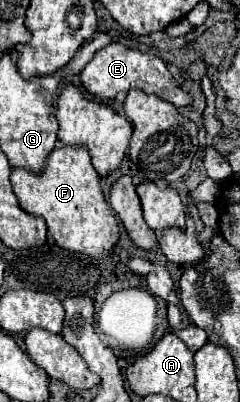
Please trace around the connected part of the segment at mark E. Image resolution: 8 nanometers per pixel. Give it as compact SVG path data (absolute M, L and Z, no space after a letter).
M108 44L100 52L96 52L94 58L82 70L80 82L86 92L90 92L92 96L102 98L102 100L112 100L118 92L128 92L134 88L134 90L142 90L146 94L160 96L162 100L174 104L176 108L190 104L190 96L182 94L182 88L176 84L176 80L168 72L164 60L160 60L154 54L144 54L144 52L124 48L120 44Z

